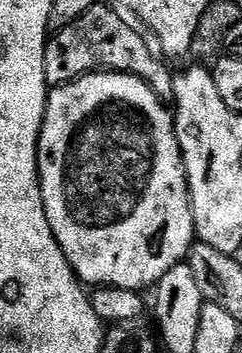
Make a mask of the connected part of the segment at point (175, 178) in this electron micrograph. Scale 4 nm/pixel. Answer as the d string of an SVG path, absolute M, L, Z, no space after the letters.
M112 69L80 75L77 79L72 79L70 83L54 86L49 92L41 136L37 142L37 175L41 179L41 196L47 213L47 221L51 225L51 233L55 241L59 241L67 261L73 266L73 272L77 274L82 284L108 285L136 292L145 289L141 287L152 288L173 266L188 256L195 242L193 210L189 204L189 182L185 176L185 162L175 133L173 111L165 107L168 107L166 100L160 99L145 80L138 75L130 75L127 71Z

